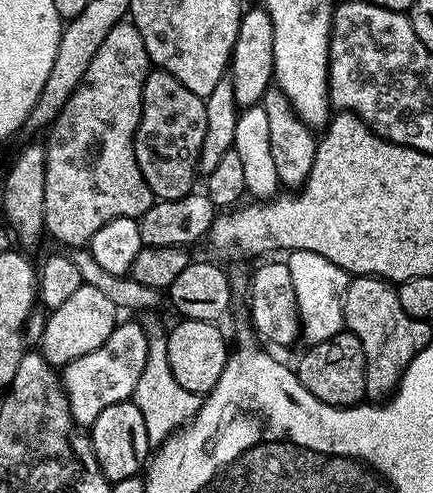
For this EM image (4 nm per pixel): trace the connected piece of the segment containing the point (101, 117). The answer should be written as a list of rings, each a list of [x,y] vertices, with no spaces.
[[[130,20],[119,22],[113,32],[105,36],[101,48],[97,48],[93,56],[93,64],[89,64],[89,72],[85,72],[83,82],[75,89],[63,111],[55,117],[46,131],[43,224],[46,233],[52,234],[57,241],[64,242],[67,245],[64,247],[86,247],[97,228],[105,228],[109,220],[138,220],[152,204],[151,189],[149,184],[145,184],[145,176],[141,176],[141,168],[137,168],[135,155],[135,133],[141,116],[143,85],[151,69],[151,60],[145,52],[145,40],[141,40],[141,32],[137,32],[134,22]]]

